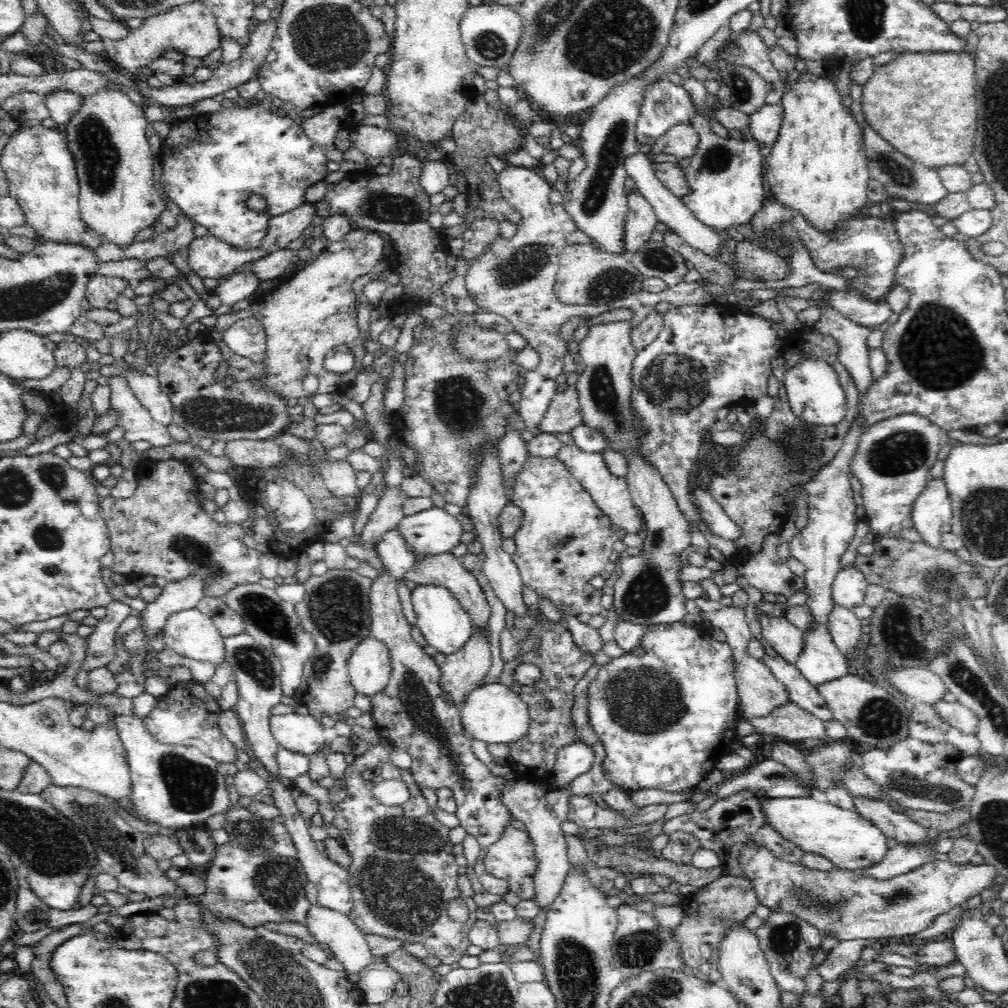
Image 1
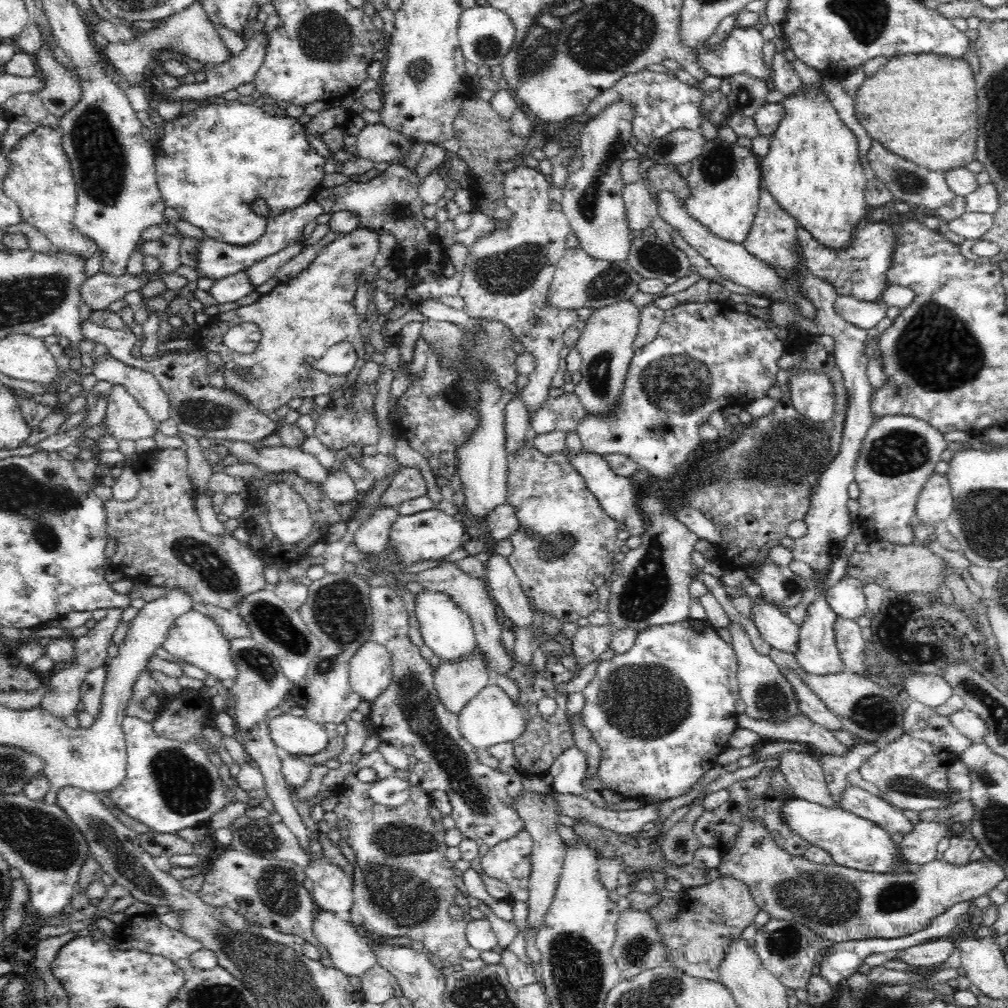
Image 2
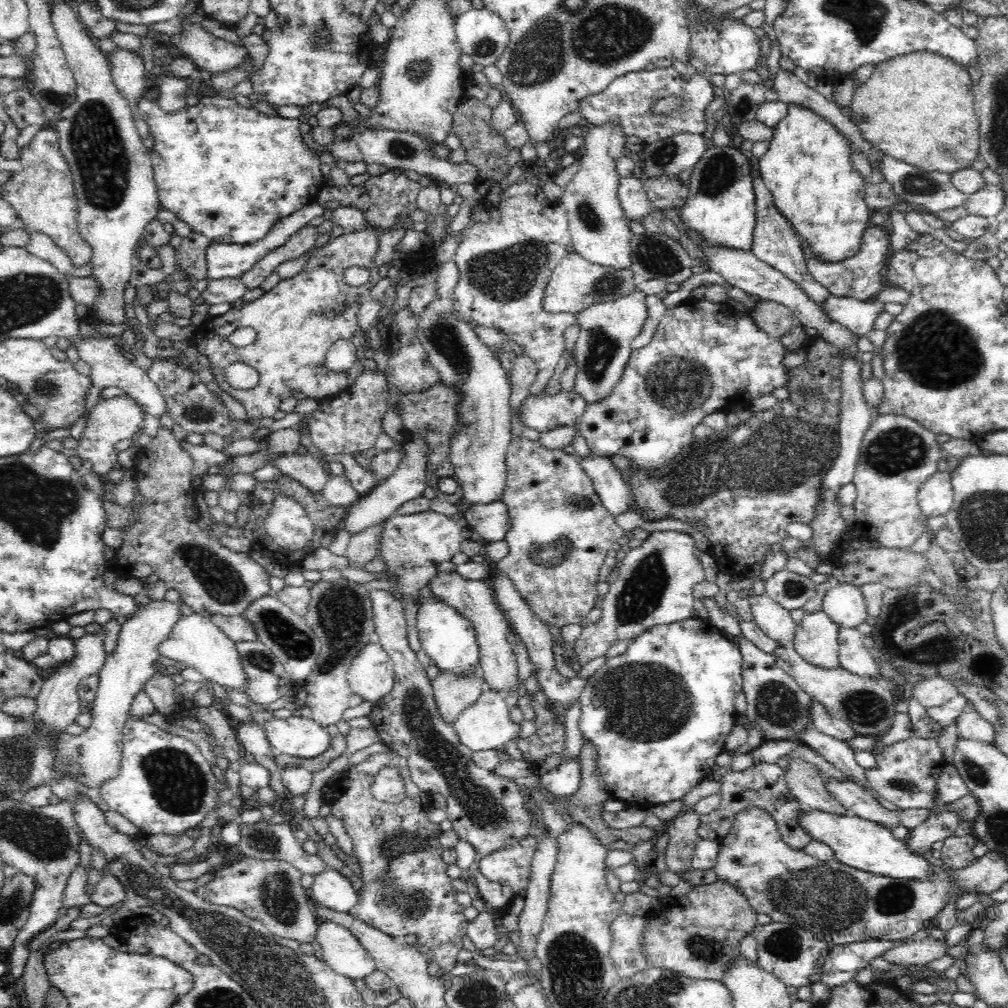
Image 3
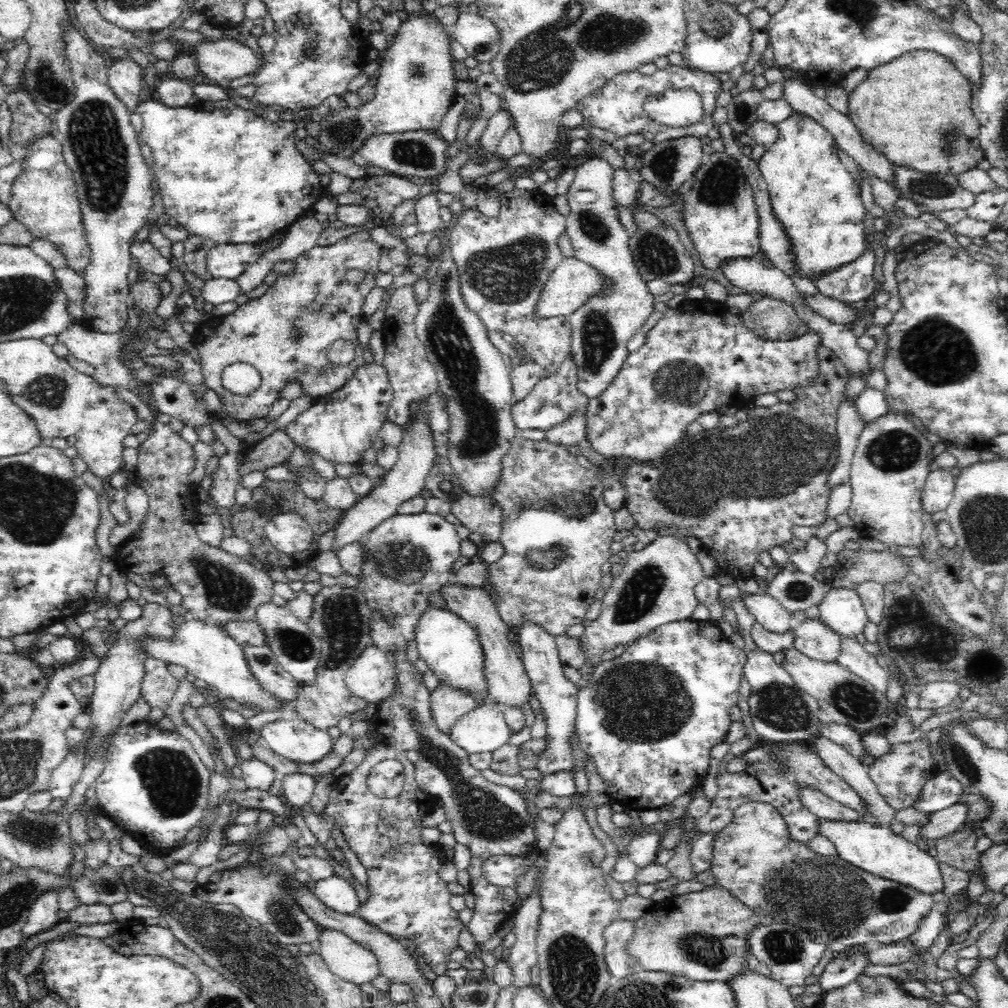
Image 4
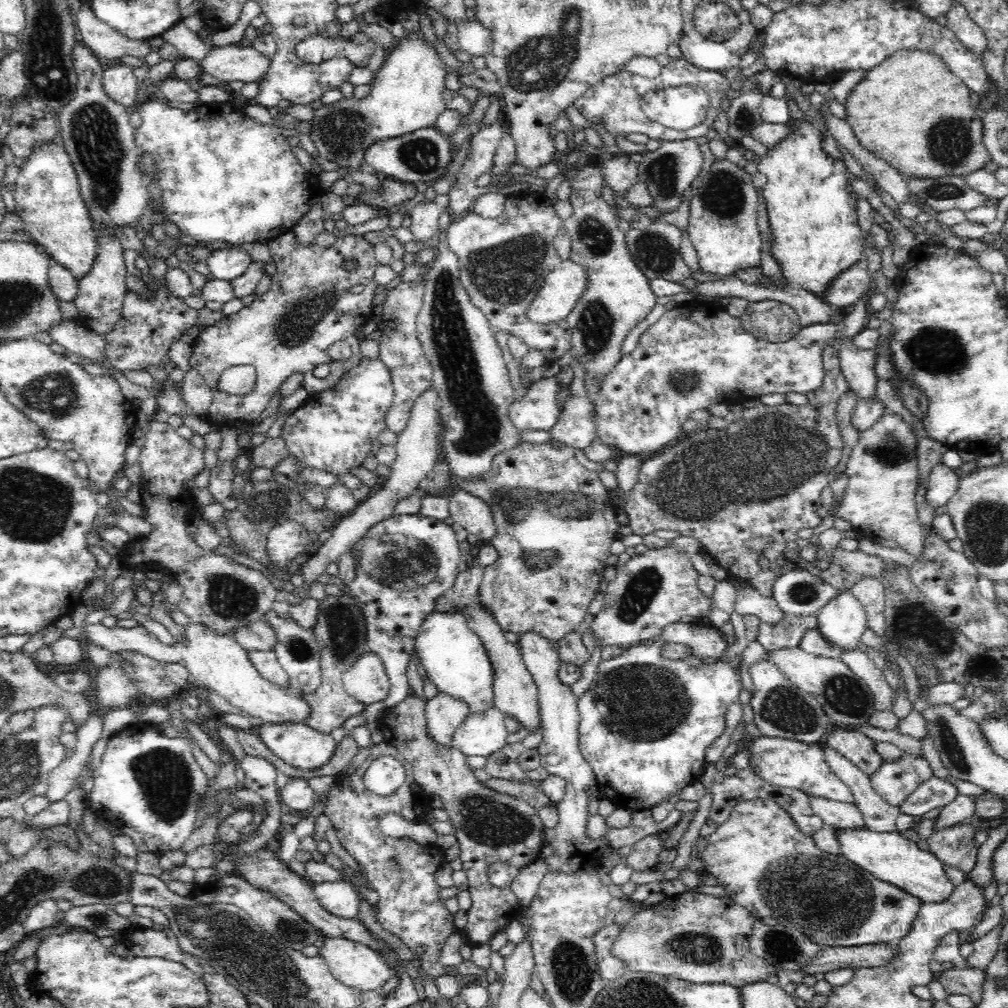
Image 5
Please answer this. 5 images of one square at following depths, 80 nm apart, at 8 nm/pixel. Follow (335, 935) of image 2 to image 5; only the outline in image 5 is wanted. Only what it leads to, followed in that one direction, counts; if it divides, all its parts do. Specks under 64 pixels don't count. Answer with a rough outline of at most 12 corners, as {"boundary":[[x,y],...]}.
{"boundary":[[325,937],[319,955],[338,981],[358,992],[391,977],[369,945]]}

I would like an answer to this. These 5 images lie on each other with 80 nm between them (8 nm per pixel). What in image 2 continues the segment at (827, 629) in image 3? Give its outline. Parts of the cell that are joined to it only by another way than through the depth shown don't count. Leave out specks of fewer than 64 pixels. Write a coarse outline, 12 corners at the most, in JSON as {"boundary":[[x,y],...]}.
{"boundary":[[820,592],[807,607],[795,653],[810,675],[846,672],[837,616]]}

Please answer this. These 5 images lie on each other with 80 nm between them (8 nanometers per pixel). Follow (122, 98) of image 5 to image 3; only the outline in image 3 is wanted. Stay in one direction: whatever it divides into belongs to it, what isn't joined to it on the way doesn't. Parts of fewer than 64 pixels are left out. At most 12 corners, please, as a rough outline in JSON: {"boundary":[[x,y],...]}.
{"boundary":[[118,47],[107,54],[111,82],[143,119],[138,100],[146,69],[138,52]]}

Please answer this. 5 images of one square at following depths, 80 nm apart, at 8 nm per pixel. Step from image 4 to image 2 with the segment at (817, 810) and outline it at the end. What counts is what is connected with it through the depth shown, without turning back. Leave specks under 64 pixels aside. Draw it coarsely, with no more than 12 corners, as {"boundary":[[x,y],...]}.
{"boundary":[[785,748],[778,768],[794,797],[838,807],[821,763],[800,749]]}

